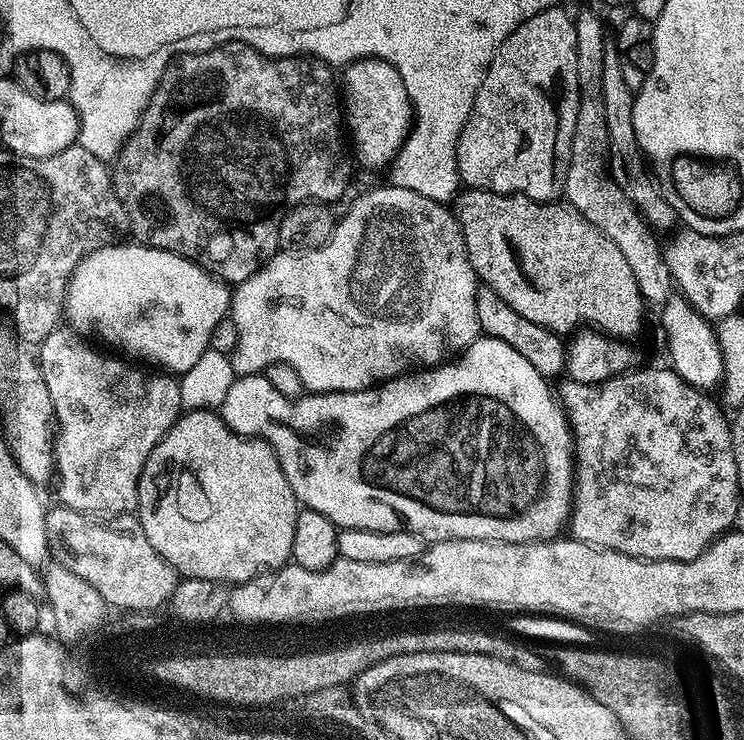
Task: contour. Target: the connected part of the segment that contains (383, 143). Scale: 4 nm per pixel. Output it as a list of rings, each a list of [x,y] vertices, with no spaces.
[[[368,56],[343,69],[342,108],[350,133],[350,148],[357,165],[387,169],[414,128],[414,109],[398,70],[390,62]]]

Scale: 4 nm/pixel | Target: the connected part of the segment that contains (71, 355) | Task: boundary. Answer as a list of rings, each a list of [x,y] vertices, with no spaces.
[[[60,326],[38,345],[38,352],[40,352],[40,356],[38,355],[40,373],[46,382],[46,390],[50,390],[50,402],[54,406],[54,414],[56,415],[54,421],[56,427],[54,432],[54,451],[56,454],[55,473],[58,475],[58,480],[60,476],[59,503],[65,508],[73,508],[79,512],[90,512],[93,514],[132,514],[136,512],[140,475],[144,467],[148,465],[148,459],[154,450],[154,446],[158,446],[158,442],[162,442],[164,435],[174,427],[176,421],[182,415],[180,406],[182,402],[180,381],[175,375],[165,374],[160,370],[145,370],[143,367],[137,366],[127,359],[117,358],[115,355],[112,355],[113,357],[103,356],[102,353],[95,352],[84,340],[87,339],[76,335],[69,327]]]

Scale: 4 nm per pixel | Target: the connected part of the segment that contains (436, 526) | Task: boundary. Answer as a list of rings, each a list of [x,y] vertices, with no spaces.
[[[492,336],[477,338],[469,348],[464,349],[451,362],[445,362],[423,370],[413,371],[396,377],[395,380],[383,381],[371,388],[357,392],[313,392],[301,394],[295,398],[278,394],[262,374],[242,376],[236,379],[226,390],[226,398],[220,403],[219,415],[223,416],[228,427],[240,436],[251,436],[265,440],[274,450],[294,490],[297,501],[310,510],[318,510],[337,529],[357,528],[375,532],[413,532],[425,542],[437,540],[501,540],[511,544],[525,544],[531,540],[550,540],[559,537],[570,508],[570,491],[574,474],[572,459],[572,436],[567,426],[563,409],[557,397],[548,389],[549,381],[514,346],[496,340]]]

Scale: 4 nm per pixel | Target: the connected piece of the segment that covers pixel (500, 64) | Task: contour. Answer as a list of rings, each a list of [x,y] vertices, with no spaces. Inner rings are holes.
[[[547,8],[534,14],[534,18],[522,21],[508,35],[506,42],[498,46],[482,78],[482,86],[478,86],[472,113],[456,147],[456,169],[468,188],[515,194],[541,202],[555,201],[564,192],[580,105],[580,83],[576,21],[562,8]]]

